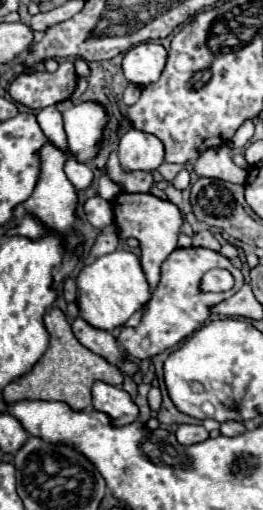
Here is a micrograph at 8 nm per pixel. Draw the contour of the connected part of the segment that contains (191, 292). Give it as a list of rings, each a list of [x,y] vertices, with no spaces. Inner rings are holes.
[[[190,247],[190,249],[174,249],[168,259],[162,265],[162,279],[158,283],[158,287],[152,291],[152,297],[146,305],[146,315],[142,319],[142,323],[138,327],[126,327],[122,329],[118,343],[136,359],[150,359],[156,353],[162,353],[164,349],[176,347],[178,343],[182,343],[186,337],[190,337],[196,329],[200,329],[208,317],[210,317],[210,307],[214,303],[220,303],[228,297],[232,297],[244,283],[244,277],[240,273],[240,269],[232,267],[232,263],[210,249],[200,249],[200,247]],[[210,269],[226,269],[232,273],[234,277],[234,287],[230,291],[222,291],[222,293],[200,293],[198,283],[202,279],[202,275]]]

